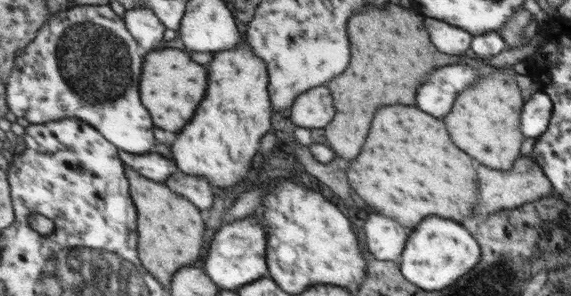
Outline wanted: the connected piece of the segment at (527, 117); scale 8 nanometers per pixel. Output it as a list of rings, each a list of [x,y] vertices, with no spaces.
[[[537,91],[531,94],[526,101],[520,113],[520,129],[525,137],[536,138],[548,126],[552,103],[548,95]]]

